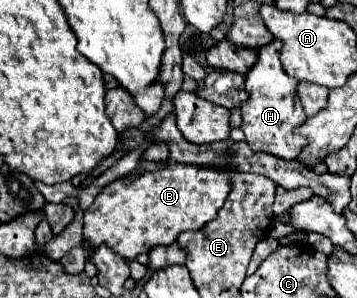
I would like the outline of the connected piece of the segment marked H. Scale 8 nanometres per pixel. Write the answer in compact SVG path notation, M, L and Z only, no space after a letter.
M274 40L268 46L262 46L258 50L256 66L246 74L246 92L250 94L250 98L240 108L244 118L242 130L246 134L248 146L254 152L268 152L282 160L296 160L296 156L302 152L308 140L294 134L294 128L298 124L304 124L306 116L296 96L298 80L288 76L280 64L280 48L282 48L280 40Z

